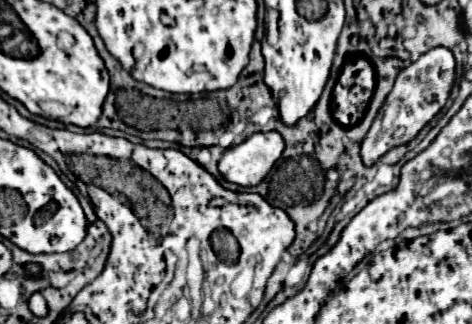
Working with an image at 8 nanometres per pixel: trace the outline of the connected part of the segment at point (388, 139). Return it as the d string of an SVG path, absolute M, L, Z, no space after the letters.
M436 46L428 50L428 54L422 54L416 62L412 62L404 70L400 70L394 88L386 96L382 110L378 112L370 130L366 132L366 138L362 140L360 158L364 166L376 164L378 158L386 154L390 148L408 144L442 110L454 84L454 66L456 66L454 54L444 46Z

